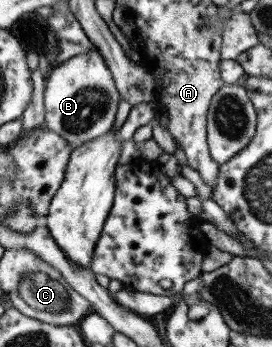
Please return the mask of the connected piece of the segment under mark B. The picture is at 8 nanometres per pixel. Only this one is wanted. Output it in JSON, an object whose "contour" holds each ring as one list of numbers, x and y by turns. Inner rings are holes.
{"contour":[[93,45,88,52,58,65,50,73,45,84,43,103,44,127,58,134,72,148,105,135,114,124,121,96,110,69]]}

